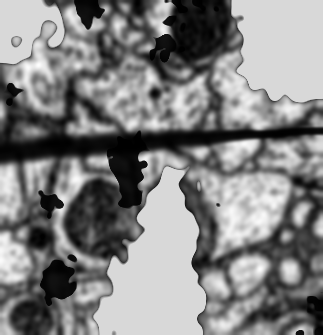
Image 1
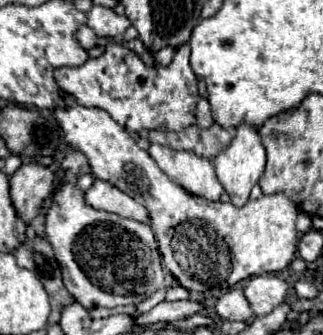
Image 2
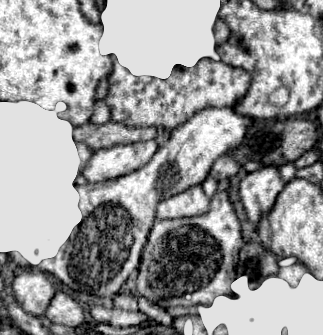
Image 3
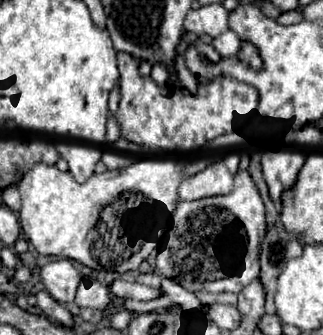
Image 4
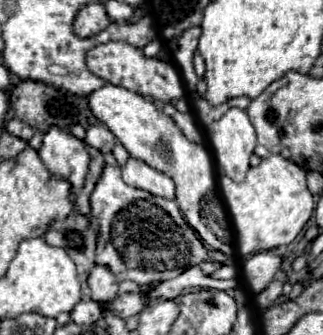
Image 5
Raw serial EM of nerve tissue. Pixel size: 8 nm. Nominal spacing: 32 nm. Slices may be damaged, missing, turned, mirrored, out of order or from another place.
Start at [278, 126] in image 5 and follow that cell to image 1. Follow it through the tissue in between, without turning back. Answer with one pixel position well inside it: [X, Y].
[320, 146]

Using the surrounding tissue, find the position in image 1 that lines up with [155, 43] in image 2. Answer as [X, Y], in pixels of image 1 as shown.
[175, 62]

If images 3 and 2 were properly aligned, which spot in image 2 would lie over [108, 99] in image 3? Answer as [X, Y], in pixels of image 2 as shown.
[195, 97]

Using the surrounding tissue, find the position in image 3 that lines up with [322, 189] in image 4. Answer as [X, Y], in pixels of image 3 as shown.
[299, 207]

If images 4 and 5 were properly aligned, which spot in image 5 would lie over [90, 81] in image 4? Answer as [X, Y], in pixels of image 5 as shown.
[222, 50]

